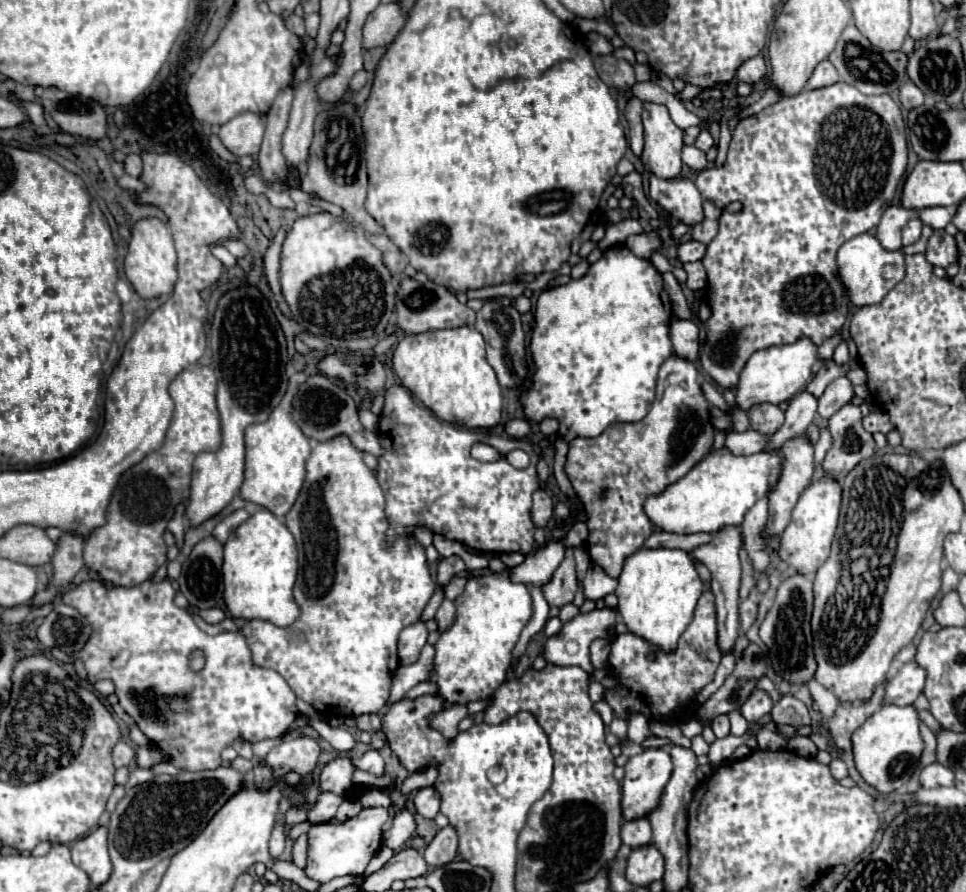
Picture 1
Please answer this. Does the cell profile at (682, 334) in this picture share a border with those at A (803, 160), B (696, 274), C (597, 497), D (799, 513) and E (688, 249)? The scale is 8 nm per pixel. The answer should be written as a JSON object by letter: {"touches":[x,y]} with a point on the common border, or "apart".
{"A":{"touches":[699,351]},"B":"apart","C":{"touches":[684,357]},"D":"apart","E":"apart"}

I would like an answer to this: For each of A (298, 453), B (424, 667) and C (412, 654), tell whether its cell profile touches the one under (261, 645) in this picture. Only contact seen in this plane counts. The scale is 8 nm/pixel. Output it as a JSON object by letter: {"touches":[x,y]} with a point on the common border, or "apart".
{"A":{"touches":[302,482]},"B":{"touches":[390,689]},"C":{"touches":[398,639]}}

